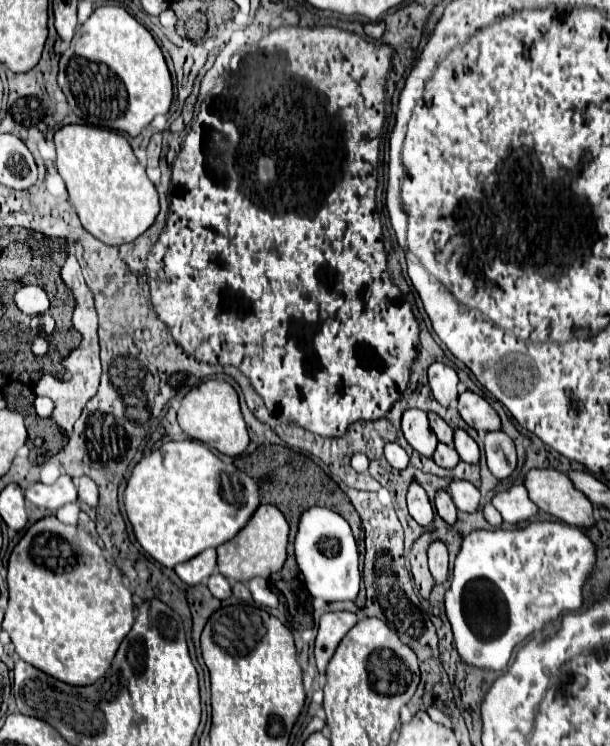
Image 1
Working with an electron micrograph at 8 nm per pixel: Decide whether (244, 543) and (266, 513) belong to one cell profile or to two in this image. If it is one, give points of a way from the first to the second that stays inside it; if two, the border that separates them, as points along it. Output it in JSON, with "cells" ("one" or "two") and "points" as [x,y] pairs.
{"cells":"one","points":[[251,527]]}

